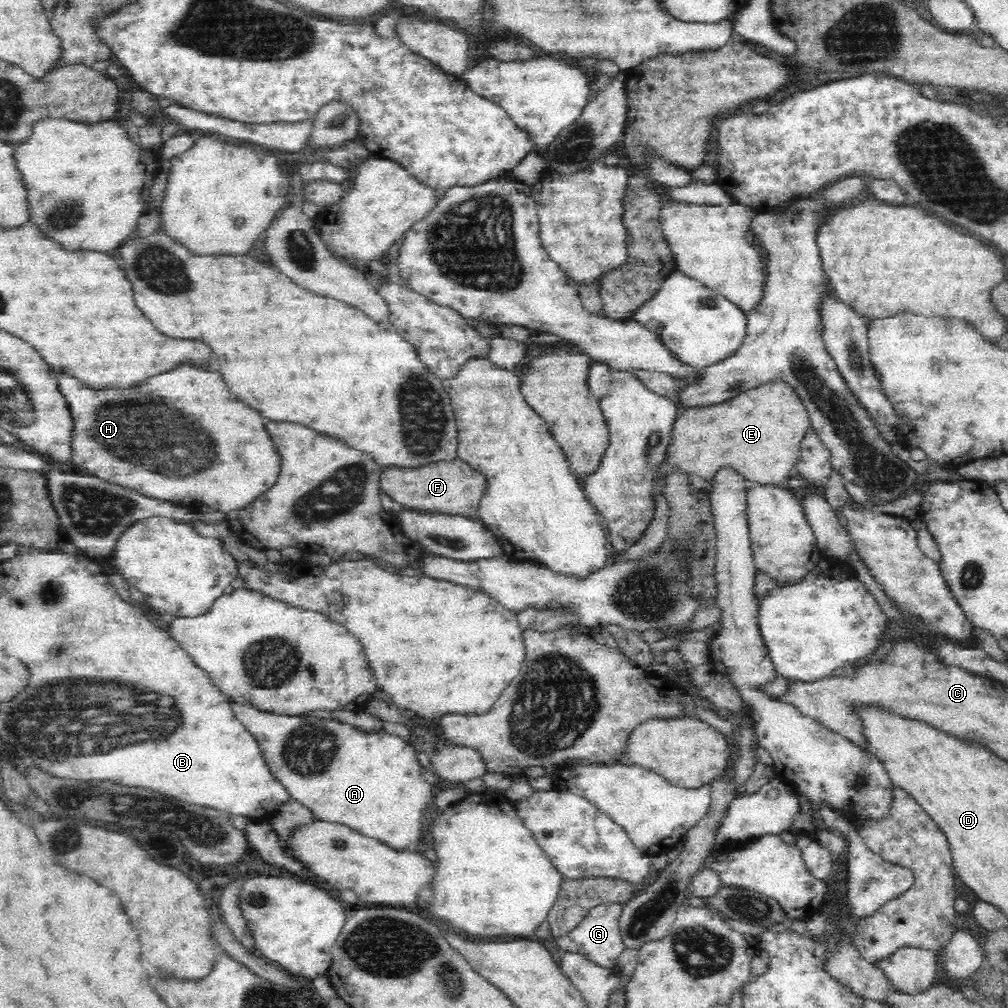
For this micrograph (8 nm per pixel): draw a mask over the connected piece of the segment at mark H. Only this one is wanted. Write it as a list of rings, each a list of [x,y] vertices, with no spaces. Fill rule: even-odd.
[[[182,364],[168,374],[146,380],[140,388],[110,392],[90,390],[80,380],[70,376],[60,376],[58,382],[75,420],[72,464],[76,471],[119,484],[144,496],[173,503],[182,502],[184,508],[196,508],[194,511],[200,514],[204,510],[210,510],[210,504],[211,511],[224,513],[252,504],[274,484],[280,472],[280,458],[272,446],[268,432],[264,430],[262,416],[246,404],[234,400],[220,372],[202,372],[192,368],[190,364]],[[184,414],[190,420],[186,428],[182,422]],[[196,424],[204,434],[198,432]]]

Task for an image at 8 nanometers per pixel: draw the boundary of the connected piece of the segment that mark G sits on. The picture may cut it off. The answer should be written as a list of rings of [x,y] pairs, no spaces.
[[[616,901],[597,904],[588,911],[588,914],[574,928],[570,929],[570,932],[554,937],[554,942],[558,944],[561,951],[580,953],[586,956],[593,964],[601,968],[612,969],[613,966],[617,965],[622,951],[627,948],[621,937],[620,930],[622,909],[623,903],[617,903]]]

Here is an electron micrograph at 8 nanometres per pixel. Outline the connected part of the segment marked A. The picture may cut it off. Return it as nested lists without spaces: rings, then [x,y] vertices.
[[[232,704],[232,710],[254,735],[260,747],[260,757],[270,774],[285,788],[290,798],[312,811],[314,820],[344,824],[352,831],[379,840],[397,851],[407,850],[410,844],[418,842],[423,827],[422,810],[436,789],[423,777],[411,740],[388,734],[384,729],[362,732],[362,729],[338,720],[268,713],[246,704]]]

